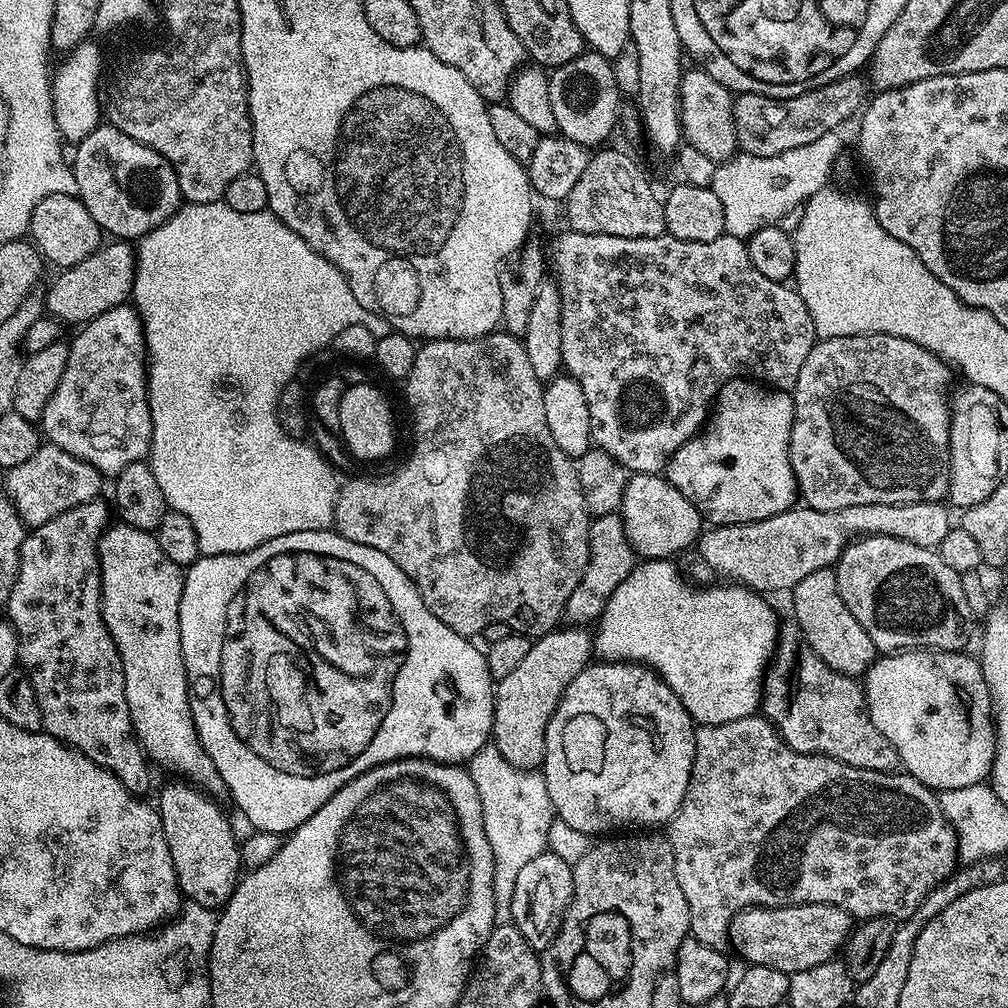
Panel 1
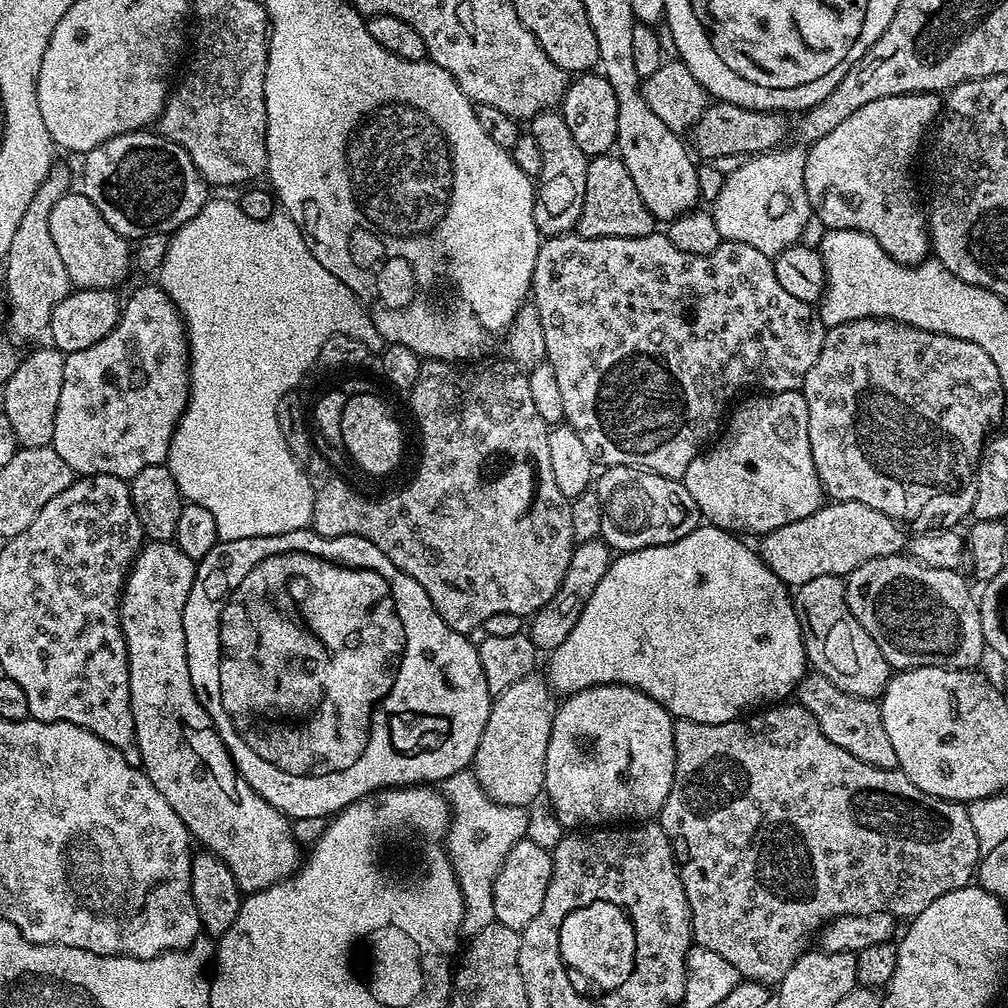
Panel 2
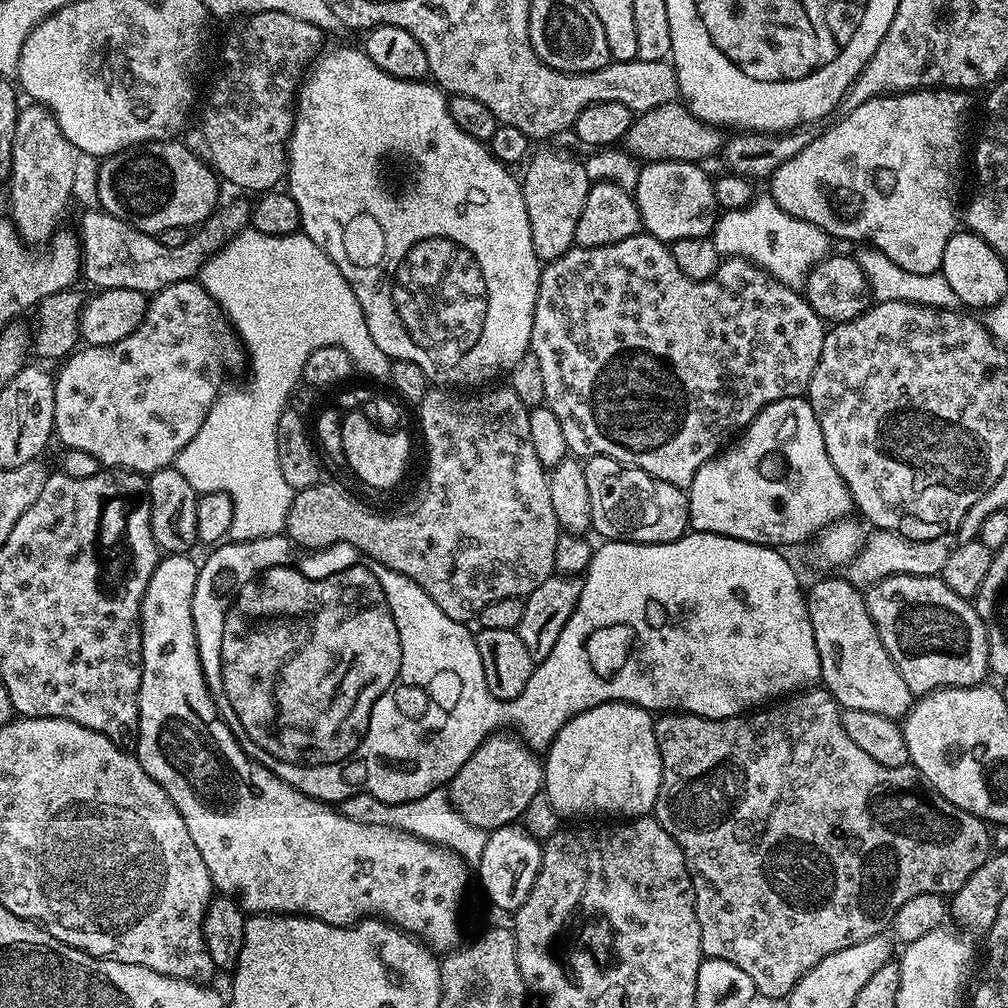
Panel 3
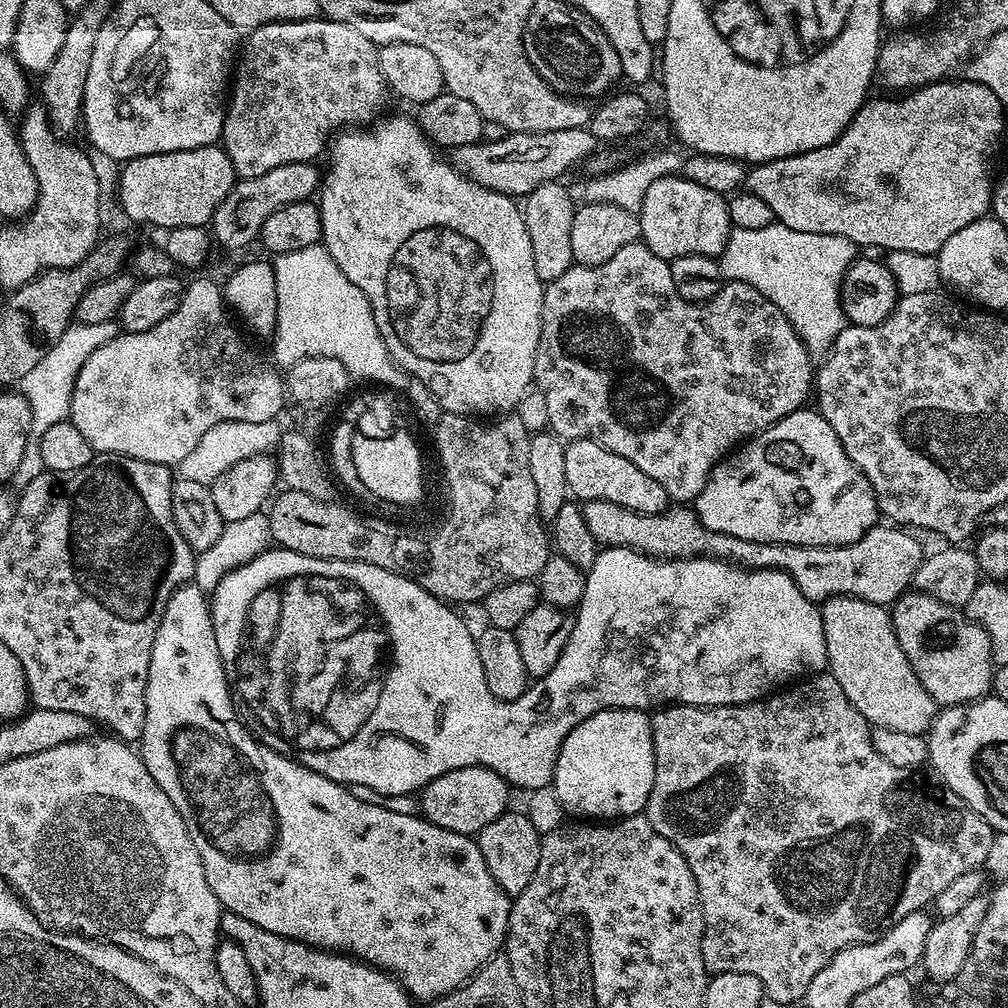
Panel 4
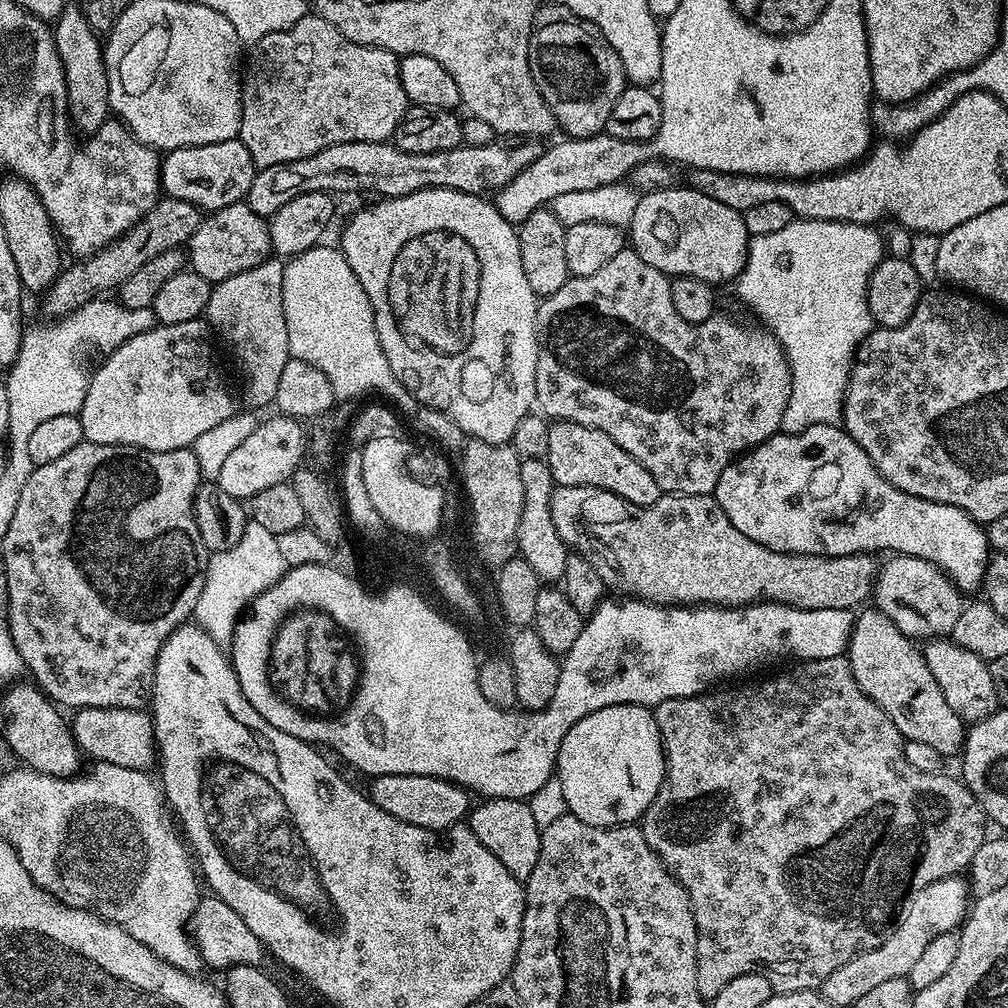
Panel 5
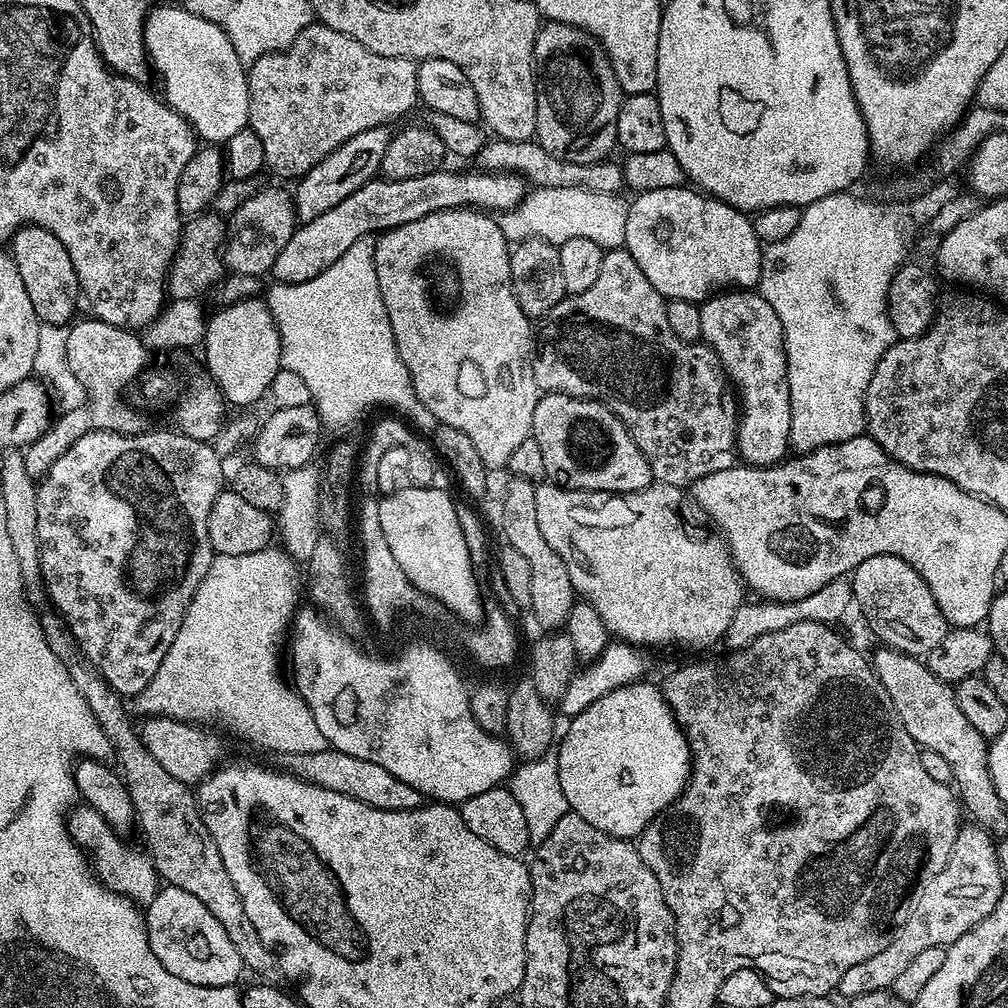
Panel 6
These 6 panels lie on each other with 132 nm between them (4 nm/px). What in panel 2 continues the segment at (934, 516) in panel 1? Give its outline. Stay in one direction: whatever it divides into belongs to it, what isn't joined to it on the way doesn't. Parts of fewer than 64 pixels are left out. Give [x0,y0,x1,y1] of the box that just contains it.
[758,500,905,586]

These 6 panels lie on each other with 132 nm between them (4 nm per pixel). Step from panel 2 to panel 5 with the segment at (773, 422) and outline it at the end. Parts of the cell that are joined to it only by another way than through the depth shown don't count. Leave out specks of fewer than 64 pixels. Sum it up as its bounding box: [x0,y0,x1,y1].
[714,424,990,594]

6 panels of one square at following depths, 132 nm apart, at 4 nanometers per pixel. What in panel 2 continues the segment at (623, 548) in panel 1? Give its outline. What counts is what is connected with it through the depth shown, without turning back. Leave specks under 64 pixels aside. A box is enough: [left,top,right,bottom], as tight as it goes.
[526,538,613,654]

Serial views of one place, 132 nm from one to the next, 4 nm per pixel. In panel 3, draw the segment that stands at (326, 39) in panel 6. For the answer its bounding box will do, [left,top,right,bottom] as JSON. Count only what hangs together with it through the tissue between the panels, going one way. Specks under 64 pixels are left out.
[204,12,326,194]

